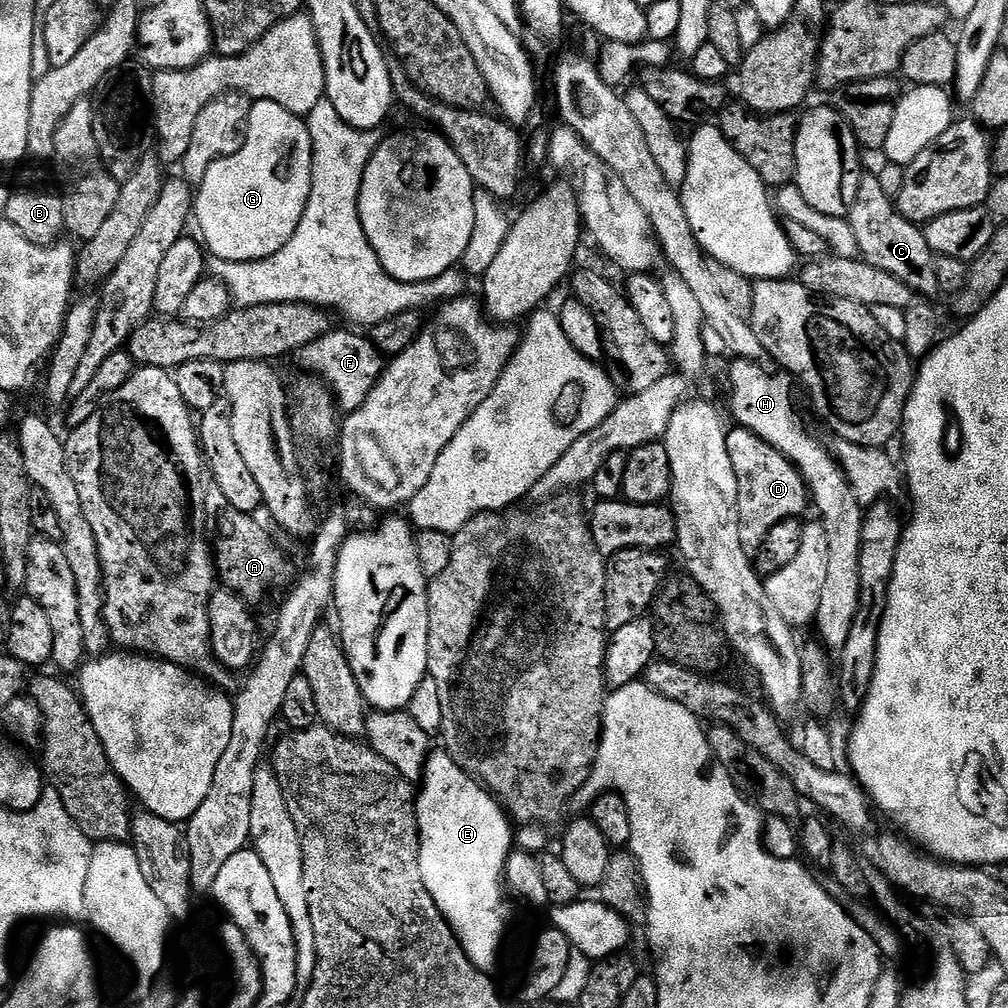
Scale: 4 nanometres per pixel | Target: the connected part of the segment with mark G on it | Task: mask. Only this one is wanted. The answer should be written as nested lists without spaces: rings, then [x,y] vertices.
[[[255,101],[242,150],[214,162],[195,193],[194,220],[200,223],[205,249],[217,260],[234,262],[261,260],[282,250],[302,222],[311,181],[312,143],[307,123],[278,102]]]

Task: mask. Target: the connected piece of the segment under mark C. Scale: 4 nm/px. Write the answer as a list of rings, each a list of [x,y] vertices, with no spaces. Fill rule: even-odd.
[[[861,175],[858,198],[854,202],[852,209],[849,210],[846,219],[849,226],[854,230],[854,238],[858,238],[860,256],[865,262],[870,266],[878,266],[878,270],[886,270],[886,274],[894,274],[894,278],[902,278],[902,282],[906,282],[906,286],[910,286],[913,293],[919,294],[921,297],[932,298],[928,296],[939,297],[941,295],[940,287],[938,286],[938,274],[936,273],[936,265],[934,263],[934,253],[926,242],[921,225],[911,224],[896,209],[895,199],[887,196],[882,191],[882,182],[879,175]]]

